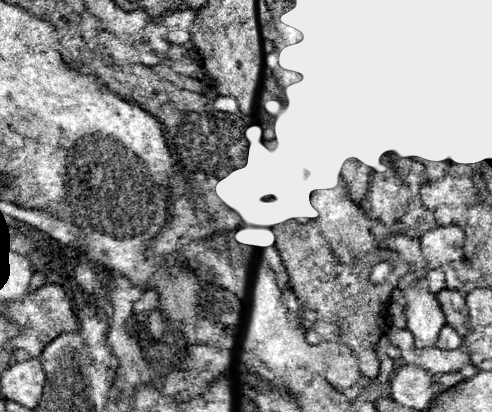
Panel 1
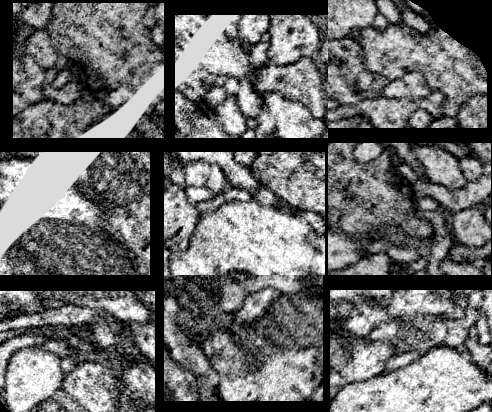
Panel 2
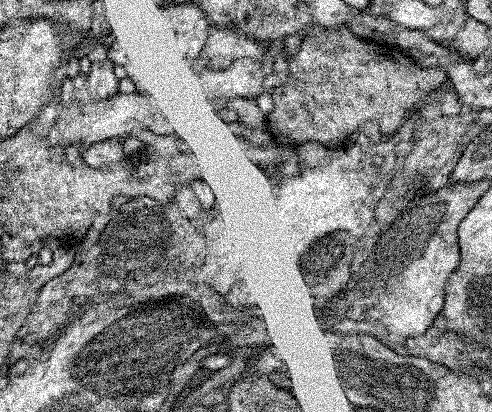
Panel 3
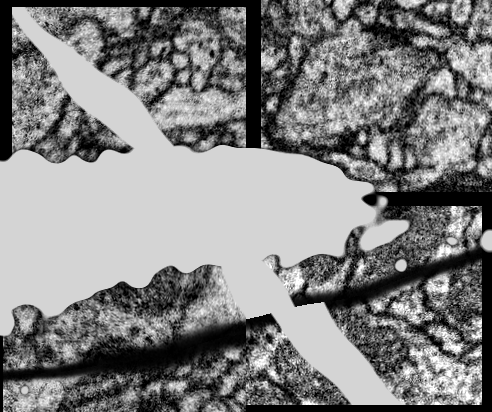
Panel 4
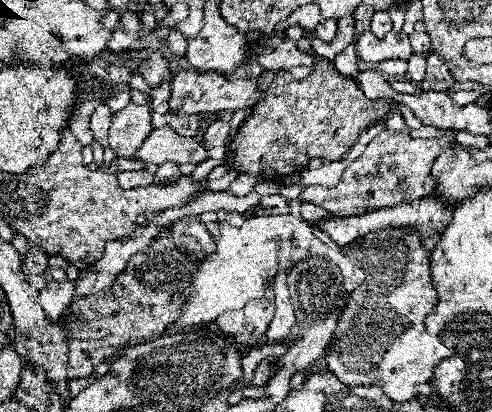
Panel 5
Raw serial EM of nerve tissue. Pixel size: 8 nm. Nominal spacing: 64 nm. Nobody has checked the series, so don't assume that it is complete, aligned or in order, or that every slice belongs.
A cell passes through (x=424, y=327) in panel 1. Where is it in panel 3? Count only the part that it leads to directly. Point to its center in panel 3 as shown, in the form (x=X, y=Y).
(x=408, y=11)

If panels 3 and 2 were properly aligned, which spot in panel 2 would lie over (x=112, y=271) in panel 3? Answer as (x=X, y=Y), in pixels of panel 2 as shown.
(x=95, y=177)

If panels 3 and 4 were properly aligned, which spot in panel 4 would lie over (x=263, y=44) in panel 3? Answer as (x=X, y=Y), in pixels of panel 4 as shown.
(x=282, y=46)

